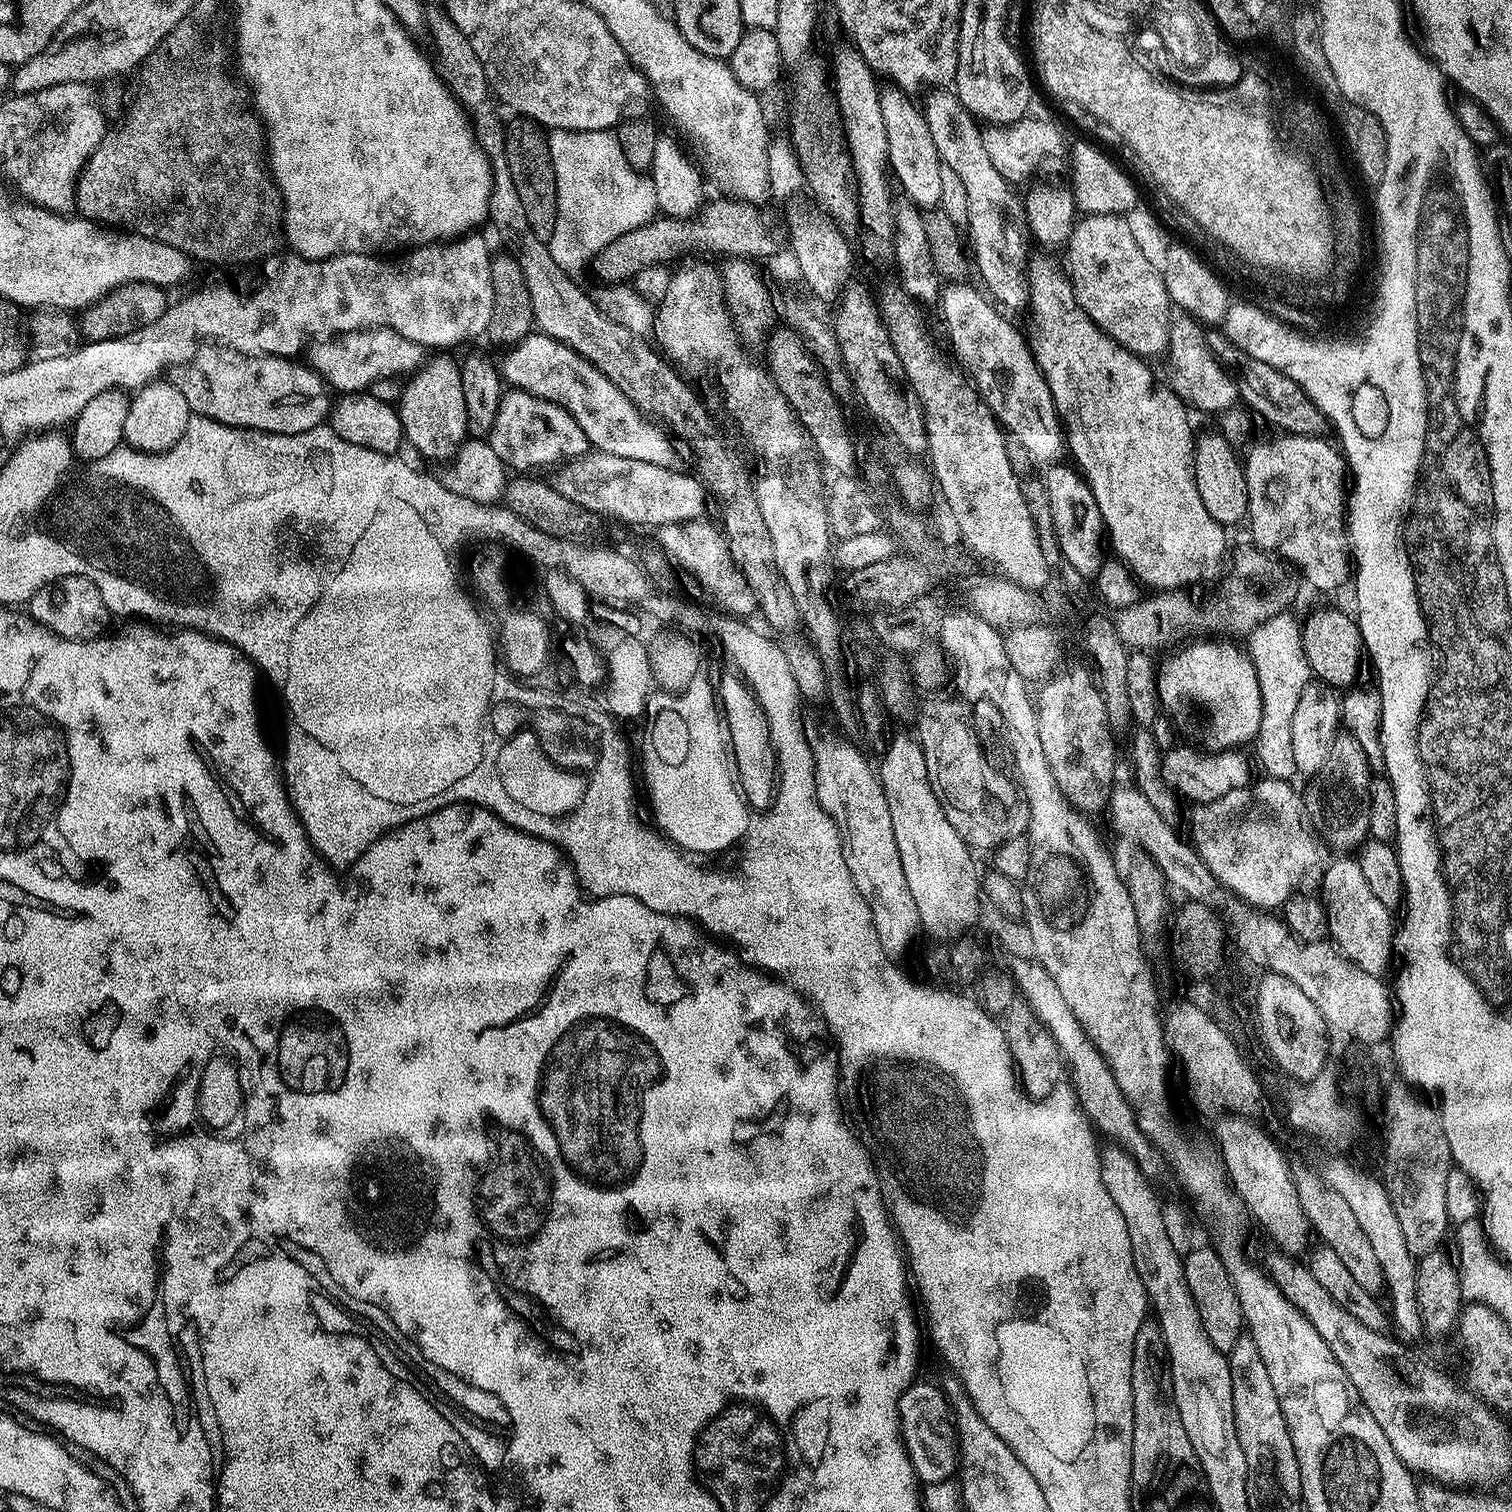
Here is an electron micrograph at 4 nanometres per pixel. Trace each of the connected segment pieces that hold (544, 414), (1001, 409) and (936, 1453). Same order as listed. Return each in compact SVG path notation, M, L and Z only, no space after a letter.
M512 388L505 391L498 418L487 438L488 444L502 458L509 469L520 474L532 474L535 468L548 468L551 464L572 462L589 451L590 445L582 426L562 406L546 398Z
M948 282L942 288L944 320L948 323L955 363L966 370L976 391L1013 441L1016 439L1036 460L1059 461L1066 436L1050 386L1040 373L1033 349L1030 344L1028 349L1019 330L1004 317L1007 315L979 287L971 288L970 285Z
M914 1382L900 1395L898 1418L904 1449L912 1463L912 1469L921 1485L940 1483L953 1479L958 1468L956 1429L950 1419L950 1405L939 1387Z

